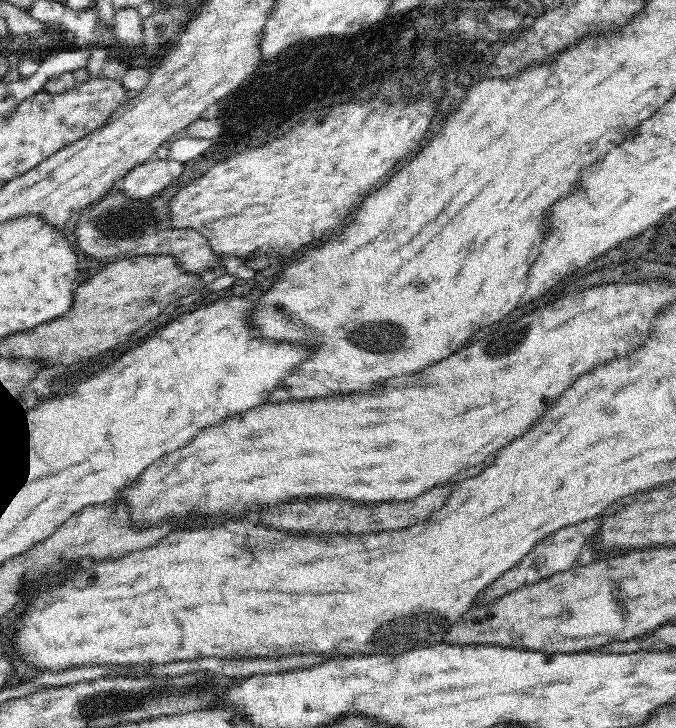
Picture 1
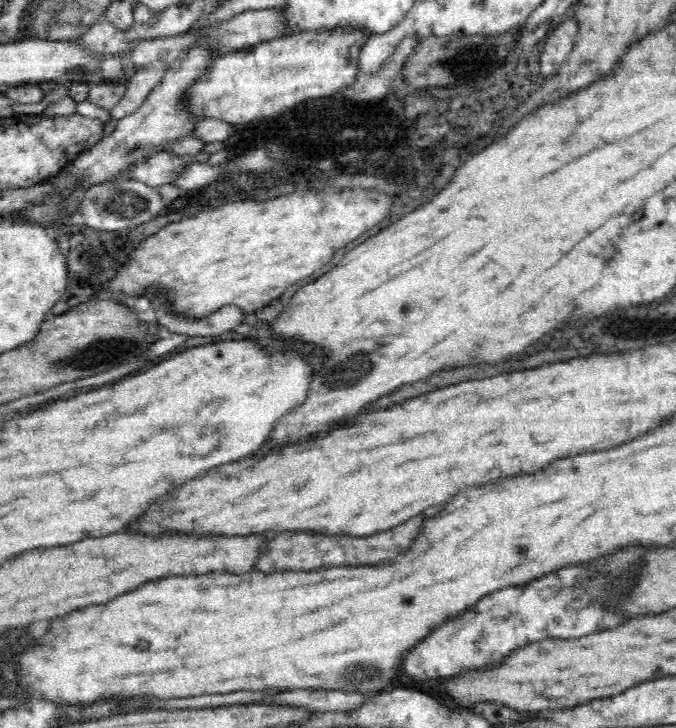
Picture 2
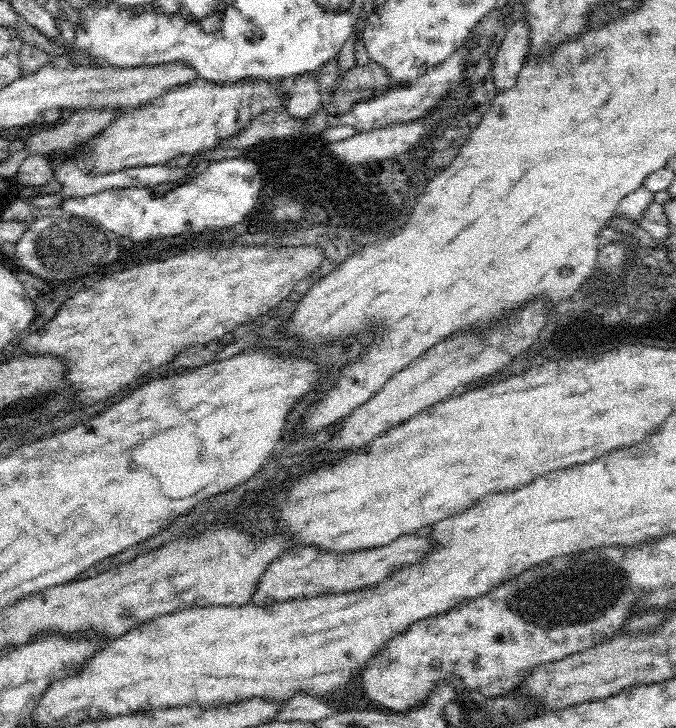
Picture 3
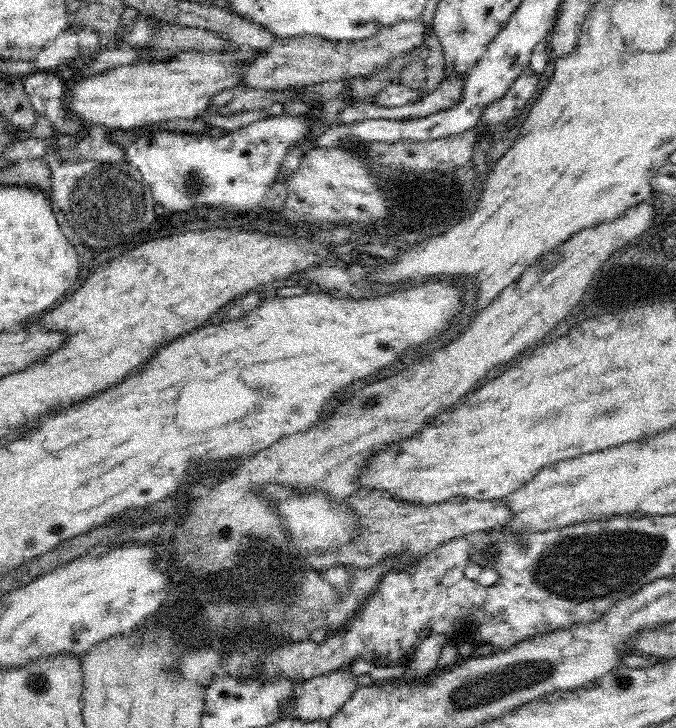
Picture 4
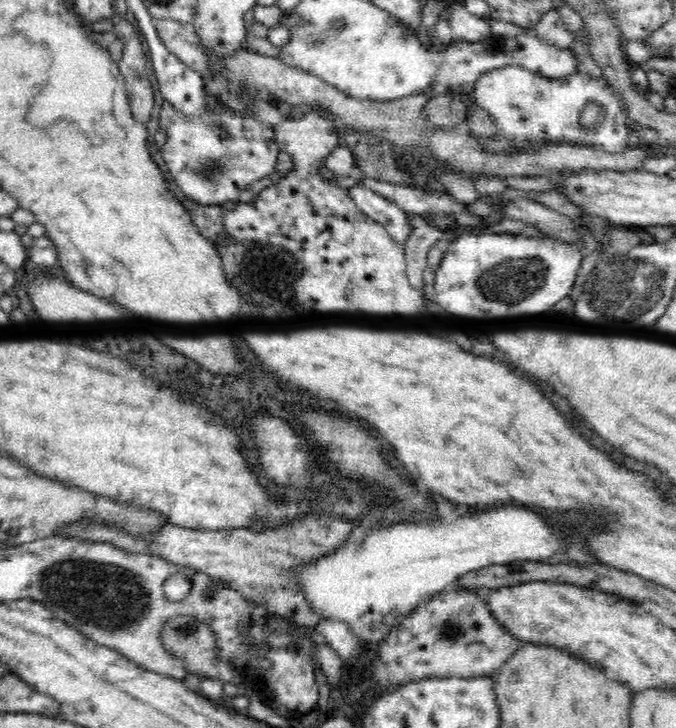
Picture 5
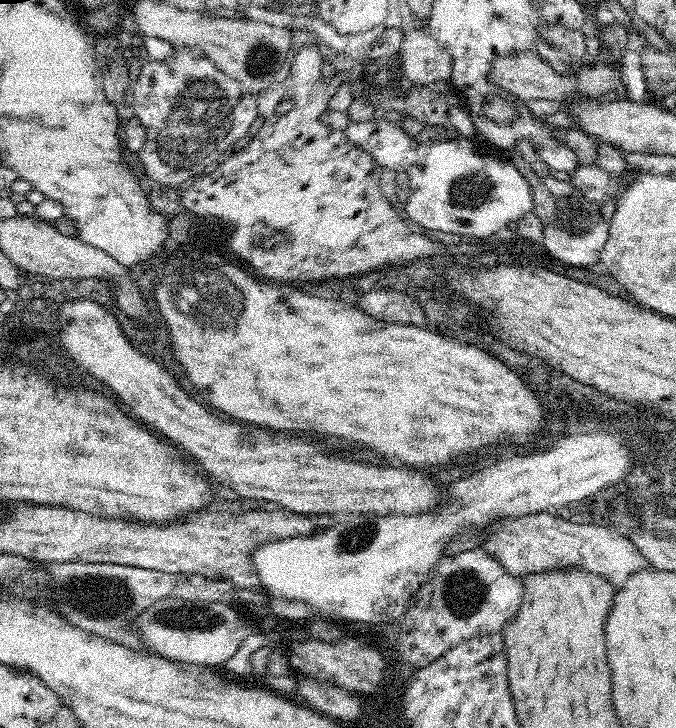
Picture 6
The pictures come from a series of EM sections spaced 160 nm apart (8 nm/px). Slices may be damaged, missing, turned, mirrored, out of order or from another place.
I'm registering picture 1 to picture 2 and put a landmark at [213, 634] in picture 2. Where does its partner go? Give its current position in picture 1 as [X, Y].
[257, 581]

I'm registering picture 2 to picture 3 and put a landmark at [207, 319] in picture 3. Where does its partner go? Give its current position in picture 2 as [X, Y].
[248, 281]

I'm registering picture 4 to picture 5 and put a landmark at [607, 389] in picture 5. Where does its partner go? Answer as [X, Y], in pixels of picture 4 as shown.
[112, 343]

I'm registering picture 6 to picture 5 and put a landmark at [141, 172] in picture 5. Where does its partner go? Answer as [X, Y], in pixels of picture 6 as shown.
[121, 148]

